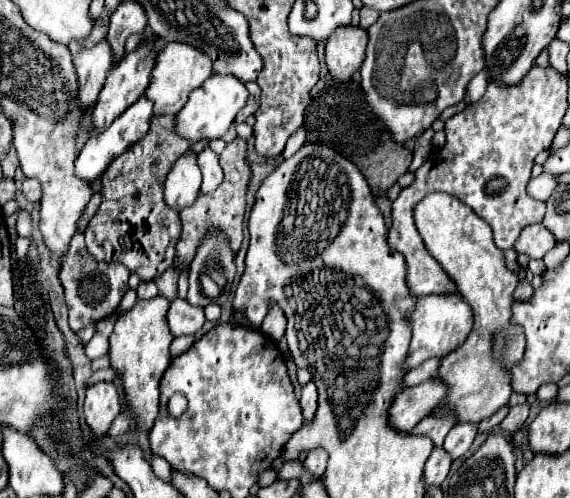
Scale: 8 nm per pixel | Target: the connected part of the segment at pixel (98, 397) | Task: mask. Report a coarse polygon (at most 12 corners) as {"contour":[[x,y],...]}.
{"contour":[[112,382],[86,390],[84,418],[104,438],[122,400]]}

